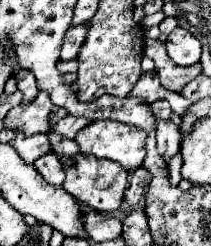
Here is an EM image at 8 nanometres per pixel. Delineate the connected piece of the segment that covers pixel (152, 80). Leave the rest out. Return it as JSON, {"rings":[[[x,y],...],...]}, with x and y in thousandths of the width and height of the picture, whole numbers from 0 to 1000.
{"rings":[[[739,285],[673,293],[673,309],[645,333],[645,350],[626,358],[616,390],[673,398],[673,415],[711,415],[711,423],[739,415],[739,407],[796,407],[806,415],[806,374],[758,341],[758,317],[749,317]]]}

